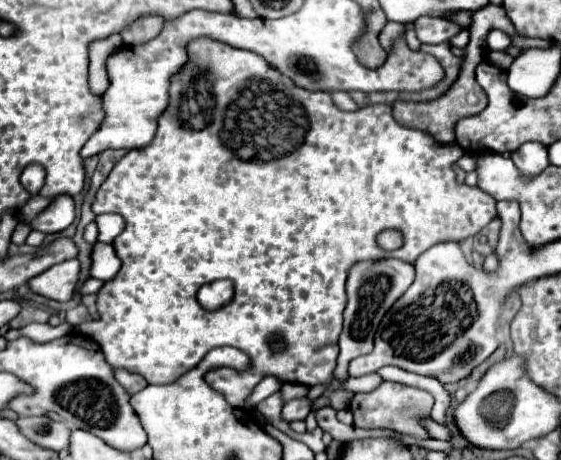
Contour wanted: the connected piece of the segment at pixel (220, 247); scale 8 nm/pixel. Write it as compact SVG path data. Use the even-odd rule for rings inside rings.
M212 38L192 40L188 44L188 62L182 68L182 76L178 76L178 80L170 82L168 92L170 92L170 102L168 102L168 108L158 116L158 130L156 130L154 140L146 148L130 150L120 162L116 162L116 166L104 180L102 188L94 196L94 202L92 202L94 214L112 212L112 214L120 214L126 222L118 240L112 242L118 258L122 260L122 268L112 280L104 282L104 286L96 294L96 306L98 306L100 318L96 322L80 324L78 332L90 336L102 348L104 358L112 368L126 368L128 372L138 372L150 384L170 384L170 382L178 380L184 372L194 368L212 348L232 346L232 348L246 352L250 356L250 364L246 370L234 370L234 374L230 376L232 378L230 390L220 390L228 404L234 404L234 406L244 404L244 398L252 392L252 388L262 378L274 376L280 382L296 382L296 384L304 384L304 386L324 384L326 390L324 390L322 398L326 398L334 410L346 408L354 394L344 388L346 380L338 380L334 376L334 370L336 370L336 358L338 358L338 336L342 330L342 310L346 306L344 282L346 282L348 270L356 262L364 262L364 260L398 258L404 262L414 262L422 252L426 252L430 246L434 246L438 242L450 242L450 240L462 240L468 236L476 236L492 218L498 216L496 200L476 186L466 186L466 184L456 182L452 164L458 158L462 158L462 154L464 154L456 142L438 144L428 132L416 130L416 128L406 128L406 126L398 124L392 118L392 110L388 104L372 104L366 108L358 108L354 112L344 112L332 102L330 94L310 92L306 88L296 86L288 76L284 76L276 68L272 68L260 54L250 52L250 50L232 48L232 46L212 40ZM386 228L398 228L402 232L402 236L404 236L402 248L386 252L376 246L376 234ZM214 280L232 280L234 298L224 308L218 308L212 312L212 310L204 310L196 299L198 288L202 284L214 282ZM272 336L280 336L280 340L284 344L282 350L272 350L272 346L270 346Z

